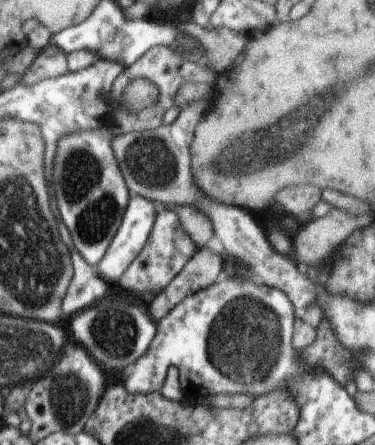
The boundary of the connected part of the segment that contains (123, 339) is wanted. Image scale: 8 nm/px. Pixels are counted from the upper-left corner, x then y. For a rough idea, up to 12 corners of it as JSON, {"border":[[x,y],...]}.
{"border":[[105,297],[71,321],[105,371],[122,371],[155,335],[145,303]]}

